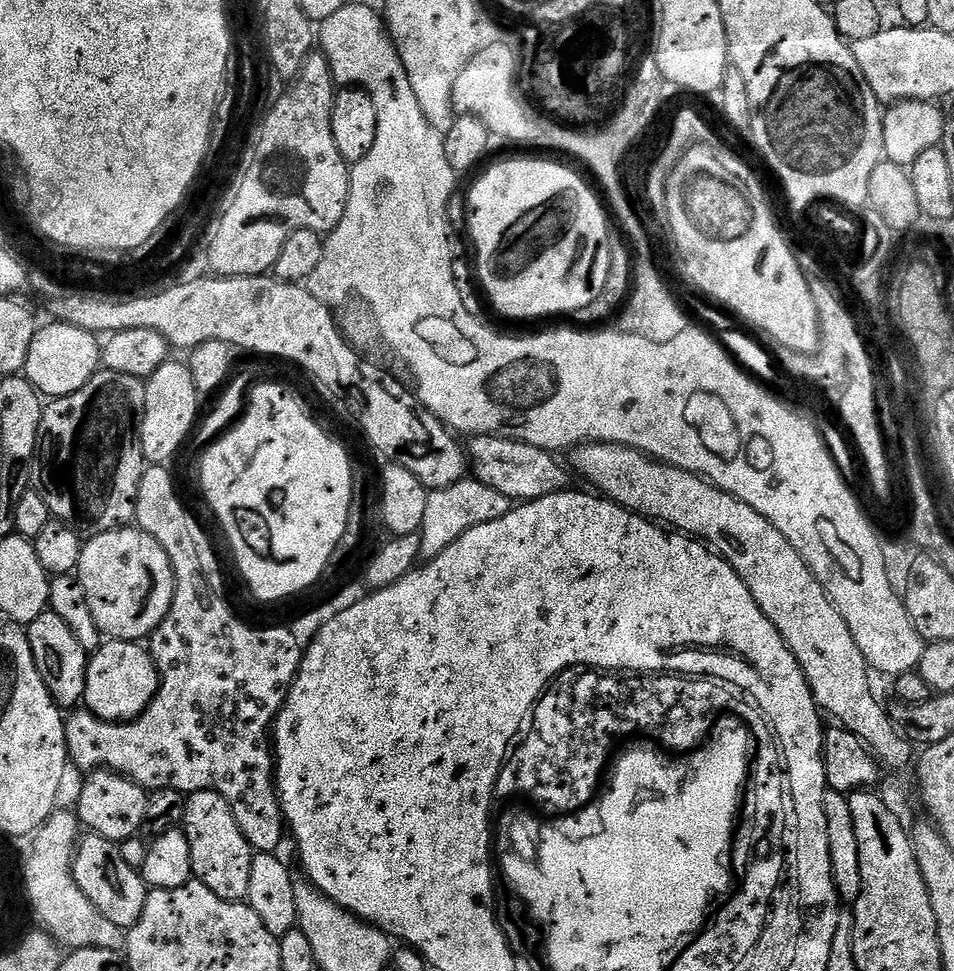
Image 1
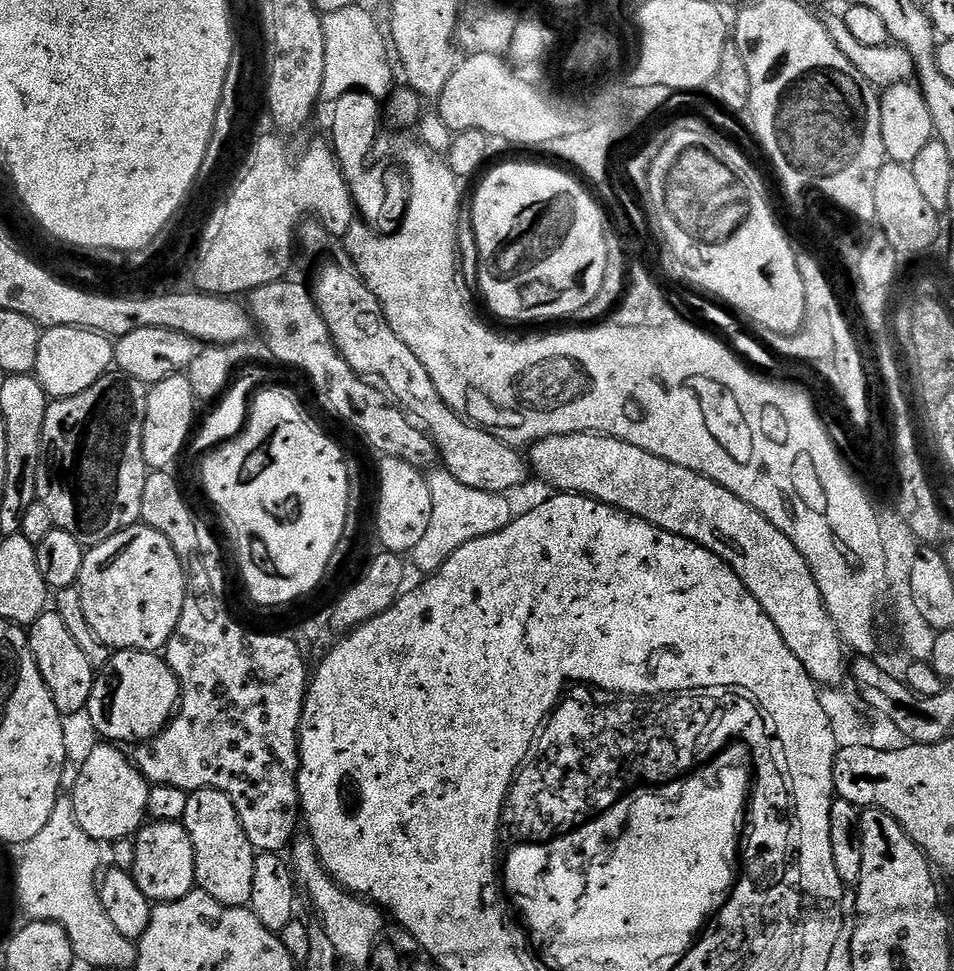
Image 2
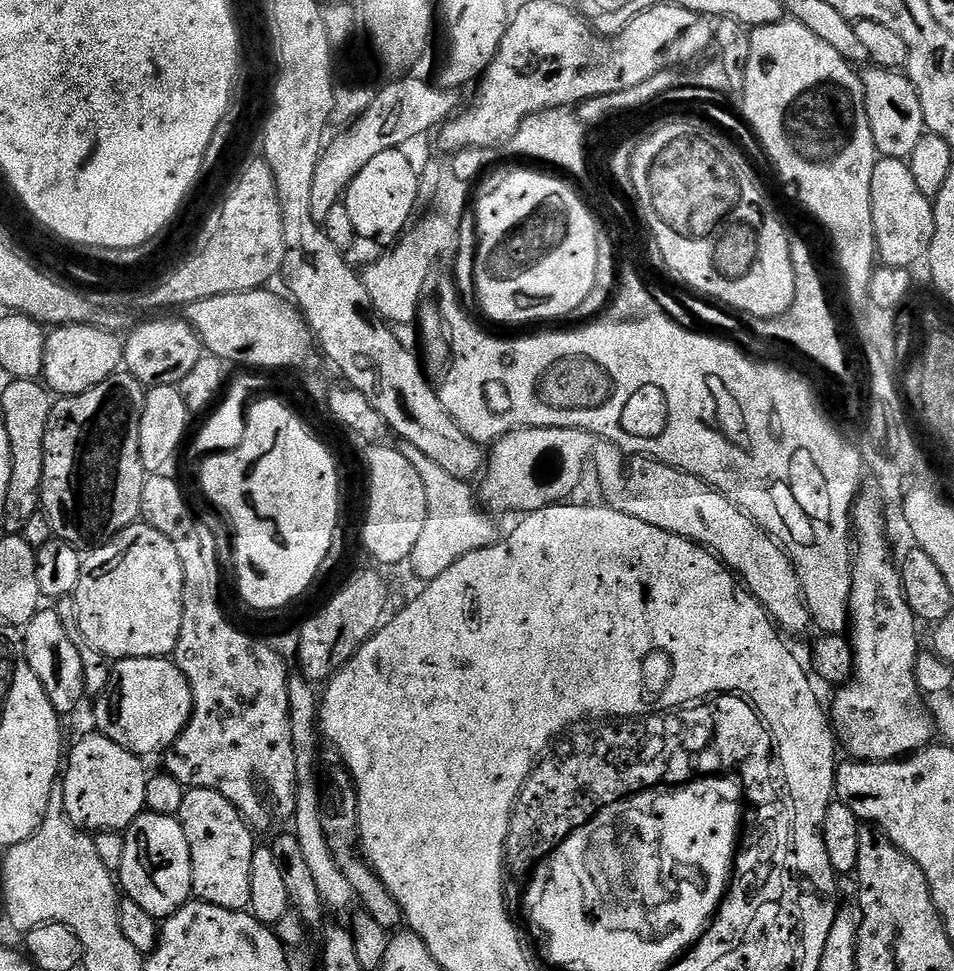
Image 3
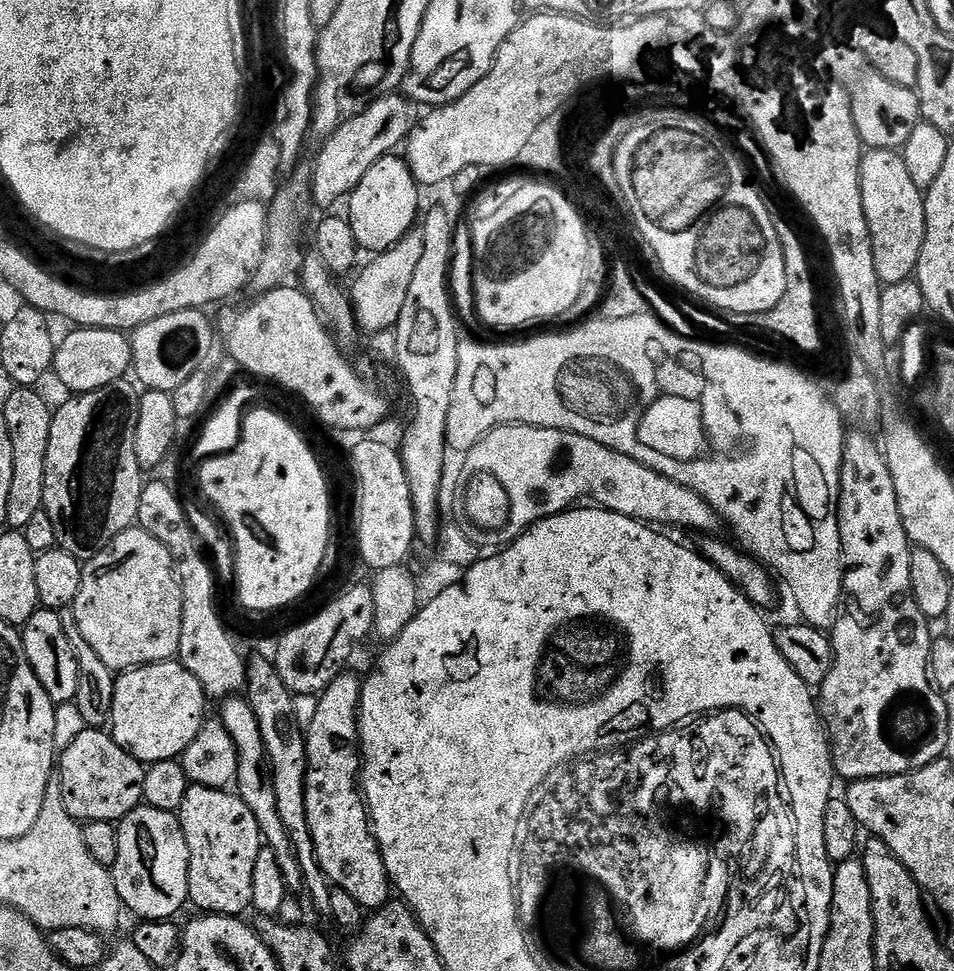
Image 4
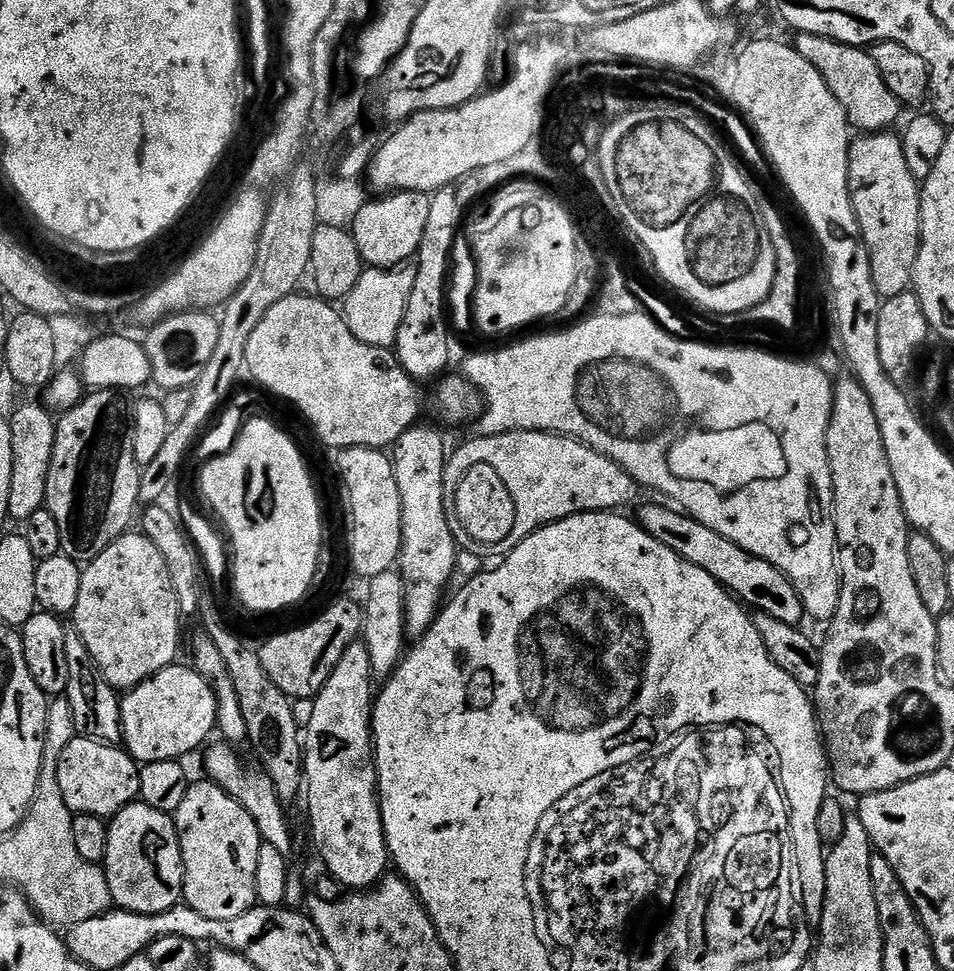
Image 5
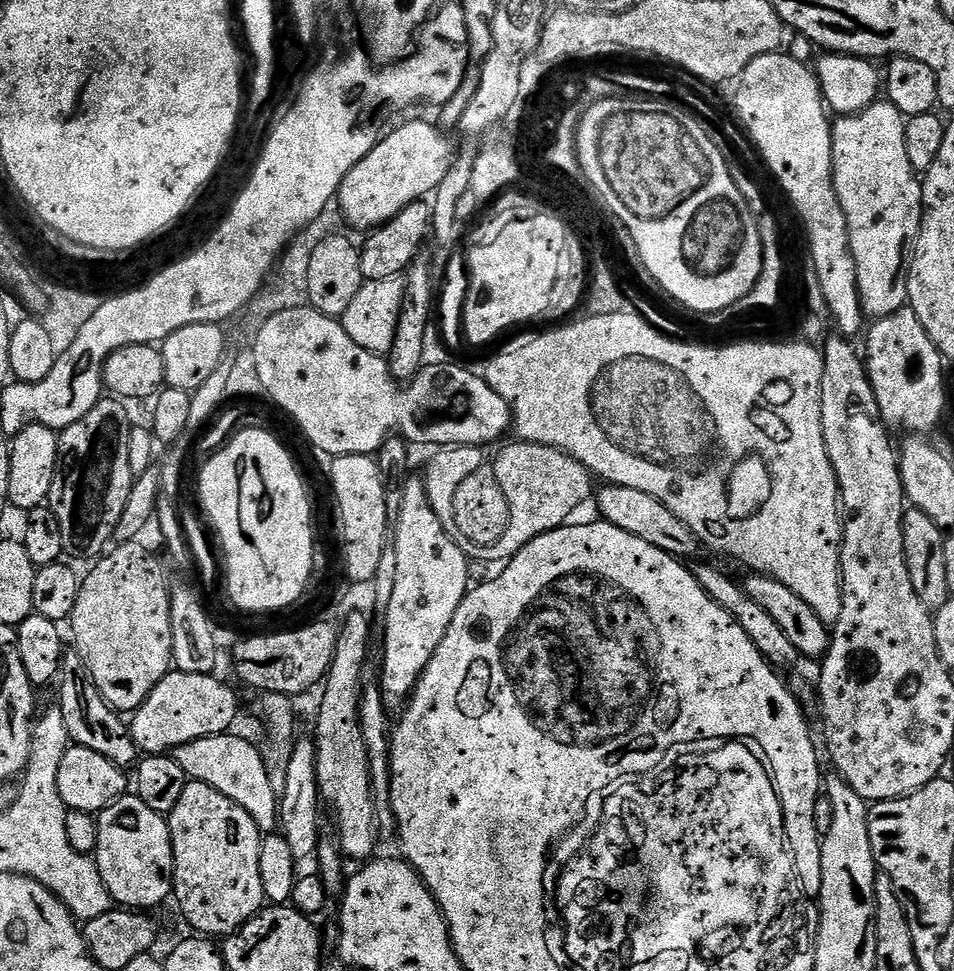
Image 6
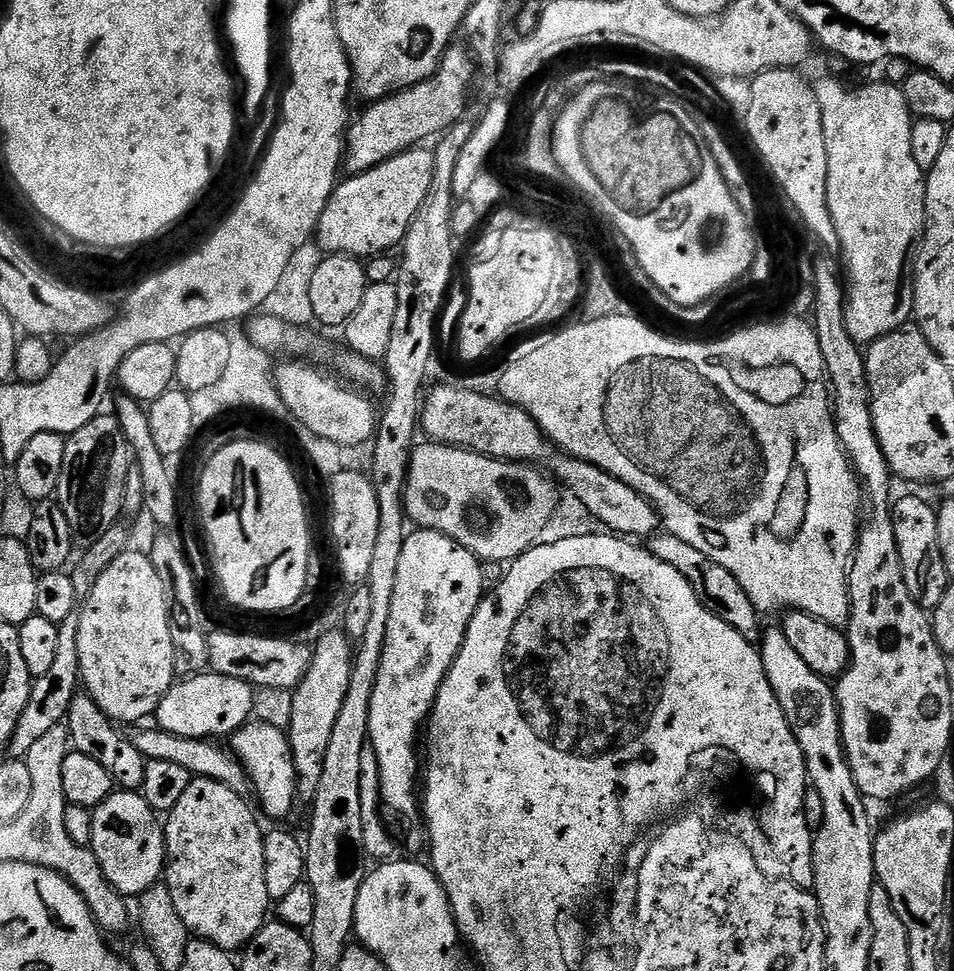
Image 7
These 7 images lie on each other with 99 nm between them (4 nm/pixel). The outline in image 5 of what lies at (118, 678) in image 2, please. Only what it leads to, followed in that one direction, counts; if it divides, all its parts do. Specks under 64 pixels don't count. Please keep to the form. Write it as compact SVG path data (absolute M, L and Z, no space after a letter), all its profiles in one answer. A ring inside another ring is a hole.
M180 662L171 664L166 670L154 674L146 682L139 684L137 688L129 688L123 693L120 701L122 730L124 731L122 744L141 766L150 762L185 758L184 756L190 755L195 748L203 749L213 739L211 738L212 732L214 736L217 731L218 706L212 685L206 682L206 678L199 676L193 668L185 665L183 668L182 664Z

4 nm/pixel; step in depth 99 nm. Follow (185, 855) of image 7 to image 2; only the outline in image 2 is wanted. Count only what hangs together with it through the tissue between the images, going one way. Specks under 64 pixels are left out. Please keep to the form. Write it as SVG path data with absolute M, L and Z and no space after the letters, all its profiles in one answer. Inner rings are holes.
M203 788L189 792L182 823L194 846L196 888L210 894L214 902L222 902L222 906L249 907L254 894L254 862L258 853L252 847L250 838L246 838L246 830L242 830L234 802L230 802L222 790Z

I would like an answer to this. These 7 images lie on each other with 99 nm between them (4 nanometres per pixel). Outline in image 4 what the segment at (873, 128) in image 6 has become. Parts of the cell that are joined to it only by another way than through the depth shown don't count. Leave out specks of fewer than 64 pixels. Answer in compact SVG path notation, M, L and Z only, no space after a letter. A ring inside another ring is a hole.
M873 148L865 151L864 160L860 163L860 185L862 186L862 210L866 210L866 222L870 226L870 238L874 250L874 270L878 270L881 285L913 279L918 266L918 258L922 254L922 242L926 238L926 210L924 209L924 192L918 186L914 186L913 180L910 179L910 173L906 170L903 155L899 151L890 148Z

